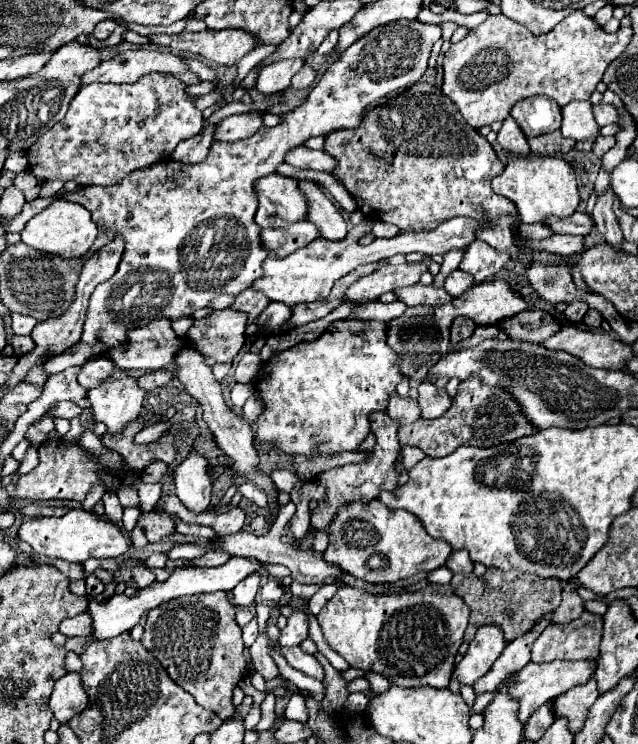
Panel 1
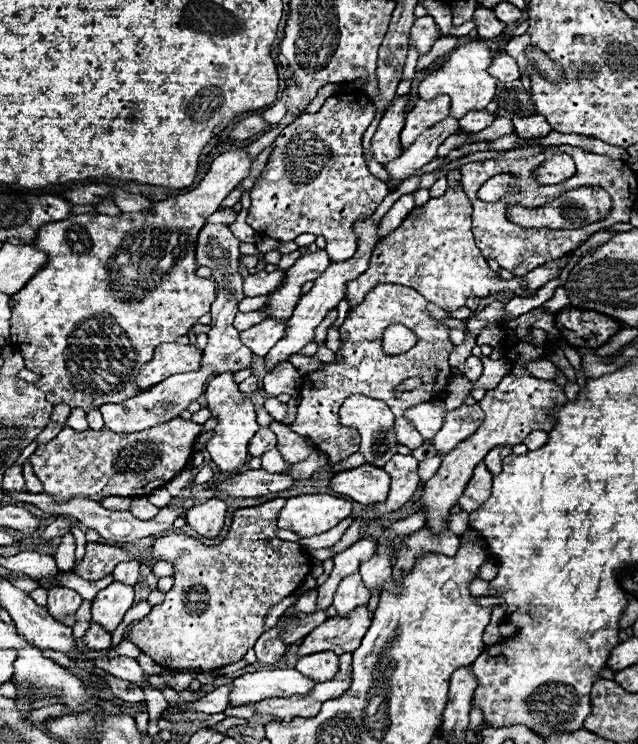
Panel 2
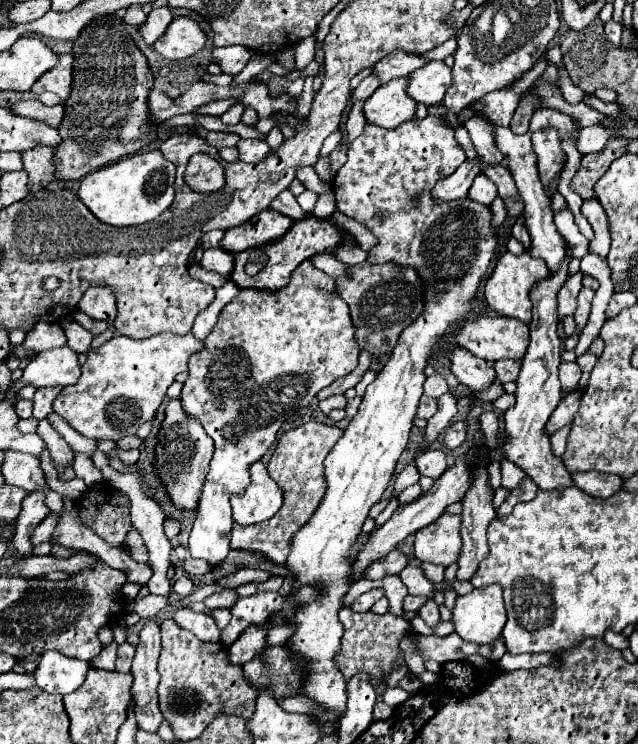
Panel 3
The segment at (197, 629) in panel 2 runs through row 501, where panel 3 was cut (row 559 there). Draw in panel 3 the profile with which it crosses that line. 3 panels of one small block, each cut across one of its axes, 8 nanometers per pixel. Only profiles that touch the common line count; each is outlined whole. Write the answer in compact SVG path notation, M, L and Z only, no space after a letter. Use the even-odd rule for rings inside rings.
M306 422L294 430L288 430L282 434L282 438L276 444L276 450L272 454L272 460L268 462L268 474L272 480L278 482L278 486L284 492L284 504L266 522L252 524L252 526L238 526L234 524L232 530L232 548L244 548L262 552L268 560L276 564L284 564L288 558L292 536L300 530L300 526L308 524L316 508L320 506L324 494L326 494L326 480L324 480L324 460L328 452L334 448L334 444L340 440L344 430L338 426L328 426L322 422Z

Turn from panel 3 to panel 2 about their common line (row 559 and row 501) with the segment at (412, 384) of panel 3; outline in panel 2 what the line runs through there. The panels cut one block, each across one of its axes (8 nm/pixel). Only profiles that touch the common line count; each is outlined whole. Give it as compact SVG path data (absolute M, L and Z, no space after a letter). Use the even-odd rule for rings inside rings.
M302 494L288 498L278 516L278 528L292 530L302 538L328 532L346 516L350 516L352 504L348 500L330 494Z

